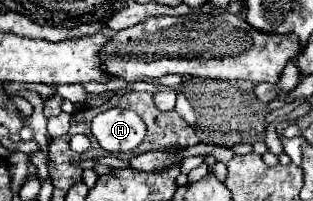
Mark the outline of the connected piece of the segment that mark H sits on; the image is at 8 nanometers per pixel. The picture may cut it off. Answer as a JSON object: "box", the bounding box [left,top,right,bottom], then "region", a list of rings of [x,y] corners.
{"box":[91,107,145,153],"region":[[[119,107],[95,115],[91,131],[97,143],[109,153],[129,153],[145,139],[143,119],[135,111]]]}

